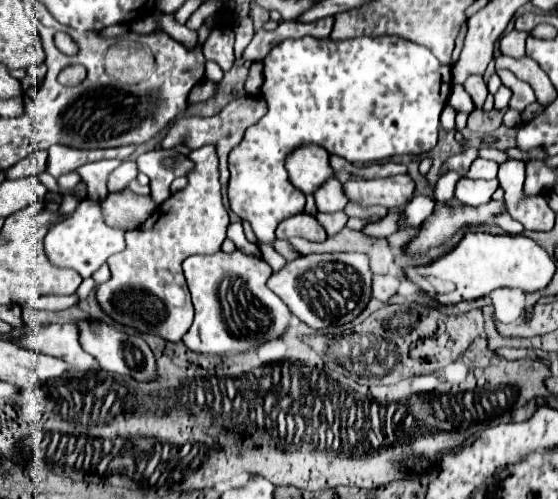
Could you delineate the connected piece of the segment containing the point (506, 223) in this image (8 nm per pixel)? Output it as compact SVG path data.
M499 213L493 217L493 223L499 225L505 233L523 233L523 225L519 221L515 221L509 213Z

